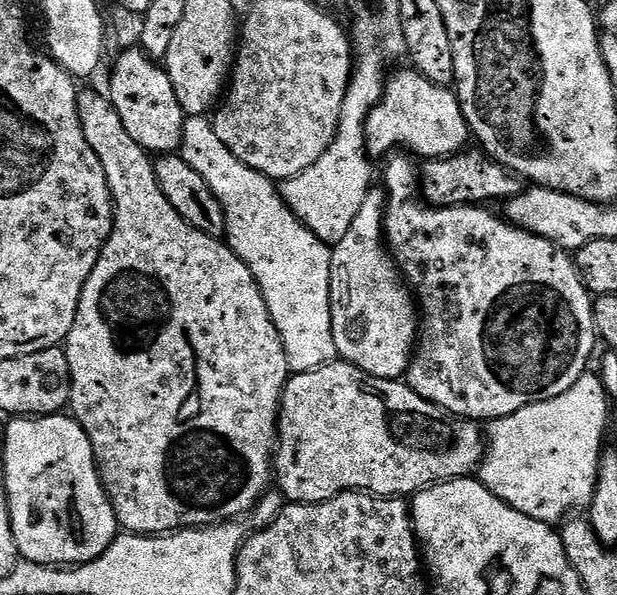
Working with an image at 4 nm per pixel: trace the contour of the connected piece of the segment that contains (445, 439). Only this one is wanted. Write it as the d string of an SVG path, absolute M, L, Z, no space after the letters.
M331 360L317 370L293 374L285 386L281 397L281 413L279 415L279 449L275 454L275 482L282 494L290 503L294 502L326 502L348 490L363 490L367 494L380 494L382 498L412 496L419 490L426 490L439 482L450 482L452 478L468 478L480 467L487 449L487 438L476 421L461 418L458 414L447 412L419 396L404 381L391 378L376 378L363 372L344 360Z

